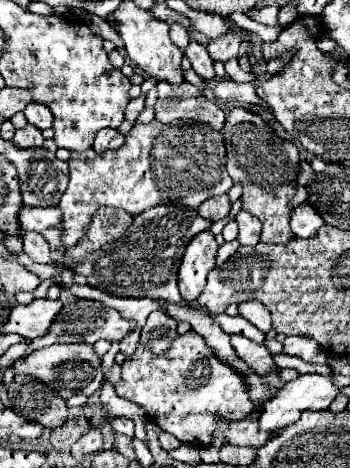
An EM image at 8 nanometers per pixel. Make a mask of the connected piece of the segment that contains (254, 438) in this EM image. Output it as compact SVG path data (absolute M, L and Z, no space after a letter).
M219 419L217 429L214 433L214 441L211 446L220 448L224 441L231 441L233 445L247 445L253 449L263 447L271 437L279 435L279 431L259 431L259 423L253 419L243 419L239 421L225 421Z

